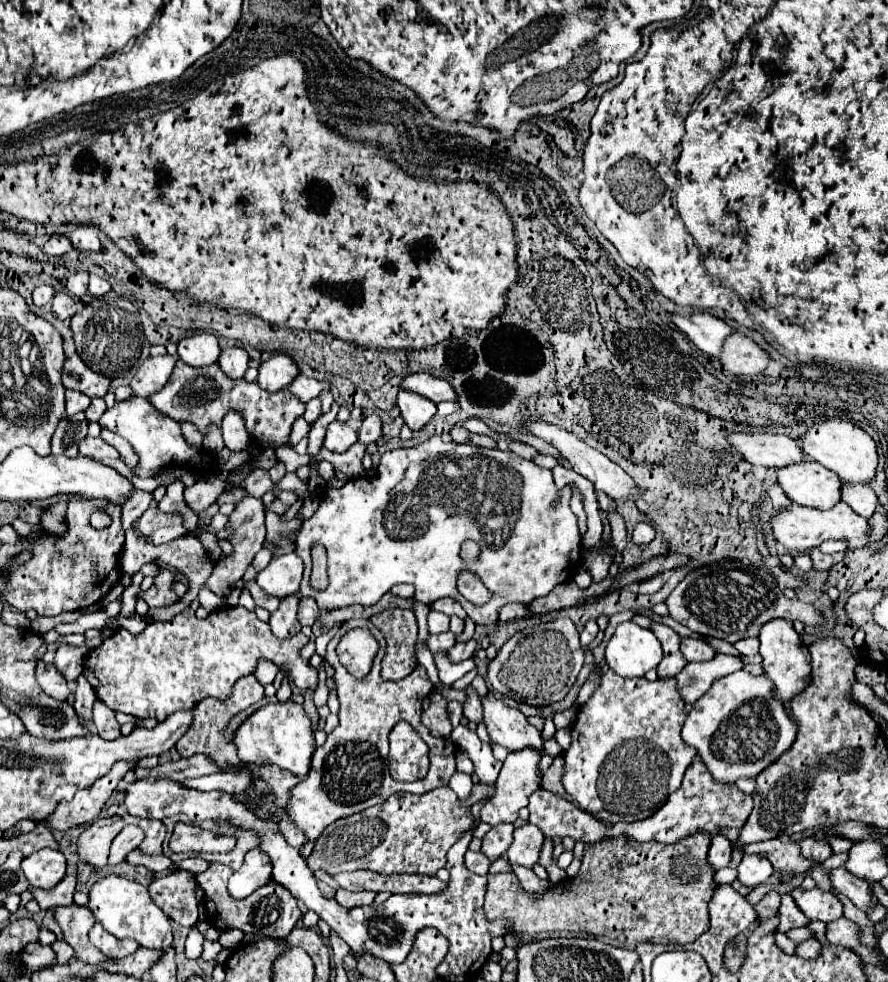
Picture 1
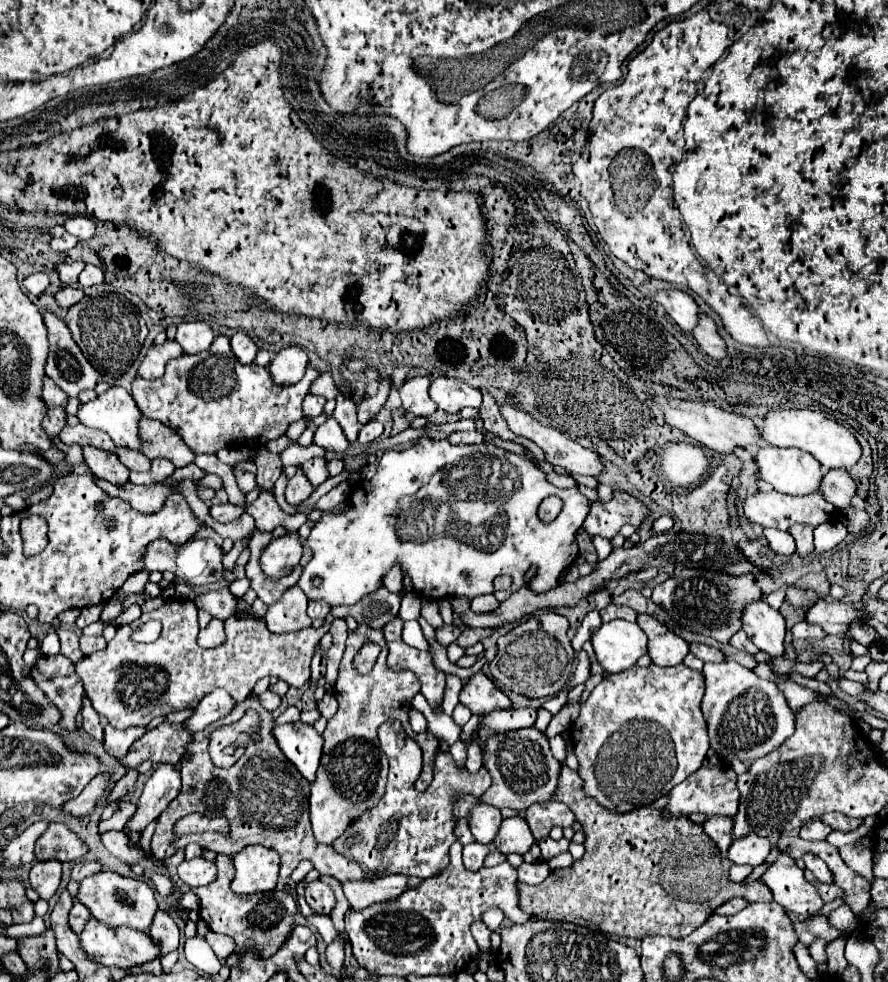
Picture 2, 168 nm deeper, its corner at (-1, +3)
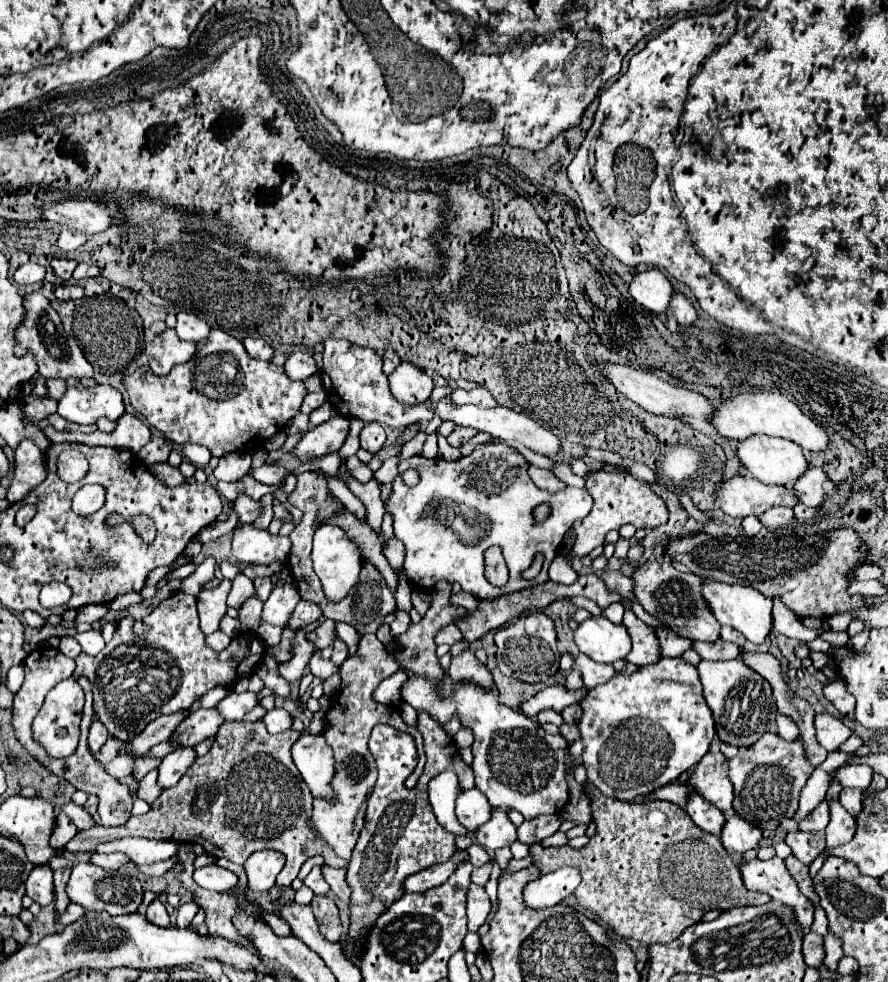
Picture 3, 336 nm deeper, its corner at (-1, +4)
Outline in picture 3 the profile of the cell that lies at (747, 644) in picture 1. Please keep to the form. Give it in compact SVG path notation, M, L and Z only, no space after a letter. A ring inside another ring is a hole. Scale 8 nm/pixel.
M721 627L721 639L723 641L733 641L733 643L739 643L739 647L743 647L745 645L745 639L743 639L743 635L739 635L739 631L735 631L735 629L731 629L731 627Z

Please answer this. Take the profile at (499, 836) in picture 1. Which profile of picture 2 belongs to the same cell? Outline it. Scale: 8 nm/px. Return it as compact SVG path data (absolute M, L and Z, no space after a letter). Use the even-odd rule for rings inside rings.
M477 804L471 812L469 826L479 844L493 844L501 822L503 822L503 816L501 816L499 808L491 808L487 804Z

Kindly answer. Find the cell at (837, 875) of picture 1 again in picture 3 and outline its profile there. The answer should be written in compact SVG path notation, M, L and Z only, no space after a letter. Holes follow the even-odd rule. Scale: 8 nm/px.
M791 831L785 837L785 843L793 849L793 855L805 863L811 865L811 861L826 847L825 833L803 833L803 831Z

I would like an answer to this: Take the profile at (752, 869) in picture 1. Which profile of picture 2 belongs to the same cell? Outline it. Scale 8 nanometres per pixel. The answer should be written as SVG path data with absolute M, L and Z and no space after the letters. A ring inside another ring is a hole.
M751 834L745 836L743 840L735 840L729 848L727 858L735 864L747 864L751 868L757 868L767 860L769 852L771 852L771 842L767 838Z

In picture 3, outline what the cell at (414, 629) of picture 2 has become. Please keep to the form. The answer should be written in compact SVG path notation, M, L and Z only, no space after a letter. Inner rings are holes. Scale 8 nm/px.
M395 609L395 621L391 623L391 633L393 635L401 635L403 631L407 631L407 627L411 625L411 617L407 611Z

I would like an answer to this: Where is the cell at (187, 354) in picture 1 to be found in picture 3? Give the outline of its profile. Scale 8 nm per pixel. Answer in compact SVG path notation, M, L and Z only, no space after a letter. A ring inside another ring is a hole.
M177 313L177 325L175 325L175 331L181 339L187 339L187 341L203 341L207 335L209 335L209 325L199 319L197 315L193 313Z

